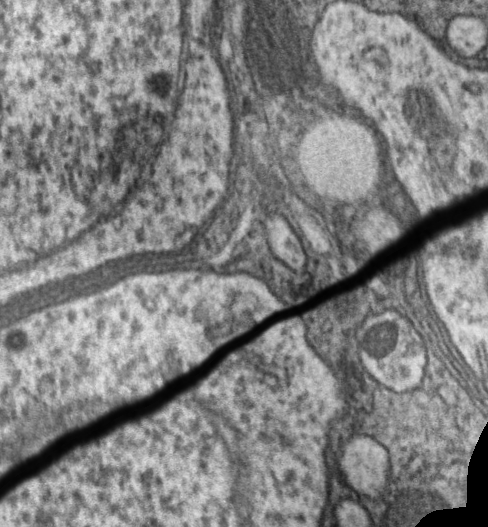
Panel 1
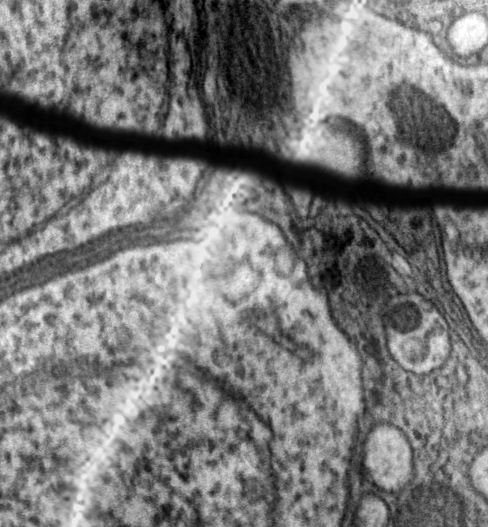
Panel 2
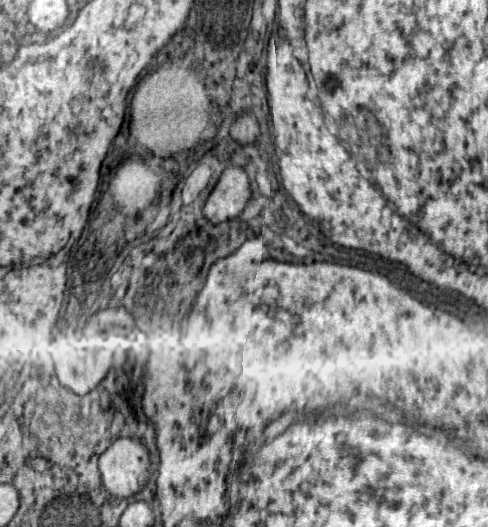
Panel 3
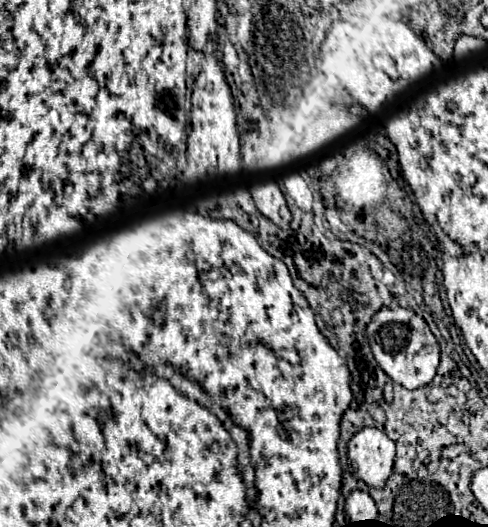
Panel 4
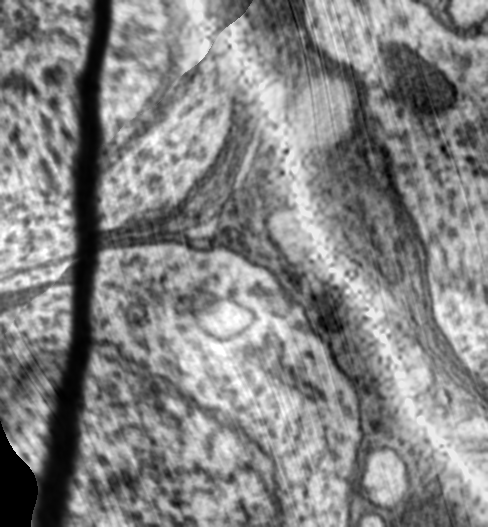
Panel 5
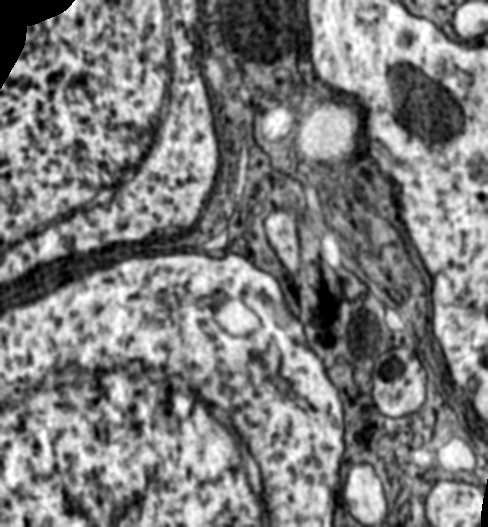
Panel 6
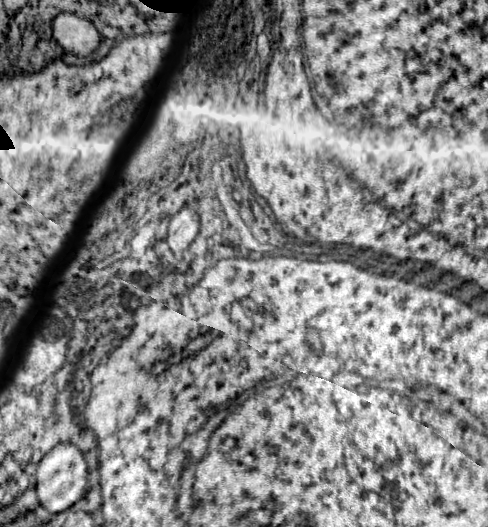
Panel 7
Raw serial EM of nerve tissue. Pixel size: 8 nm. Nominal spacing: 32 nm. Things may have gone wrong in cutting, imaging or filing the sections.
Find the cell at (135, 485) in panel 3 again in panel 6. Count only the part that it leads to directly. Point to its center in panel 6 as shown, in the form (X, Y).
(367, 502)

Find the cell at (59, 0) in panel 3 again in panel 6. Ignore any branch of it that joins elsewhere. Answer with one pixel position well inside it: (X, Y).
(473, 19)

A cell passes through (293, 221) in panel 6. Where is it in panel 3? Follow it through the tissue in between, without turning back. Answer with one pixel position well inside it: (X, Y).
(232, 192)

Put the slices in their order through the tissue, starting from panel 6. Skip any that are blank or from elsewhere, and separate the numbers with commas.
6, 5, 2, 7, 1, 4, 3

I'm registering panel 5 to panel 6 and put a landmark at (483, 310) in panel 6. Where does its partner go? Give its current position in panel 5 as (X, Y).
(482, 295)

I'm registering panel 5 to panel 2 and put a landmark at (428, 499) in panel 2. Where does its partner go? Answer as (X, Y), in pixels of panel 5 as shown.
(420, 508)

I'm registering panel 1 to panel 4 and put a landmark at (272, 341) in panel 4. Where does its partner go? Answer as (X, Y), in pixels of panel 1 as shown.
(262, 359)

